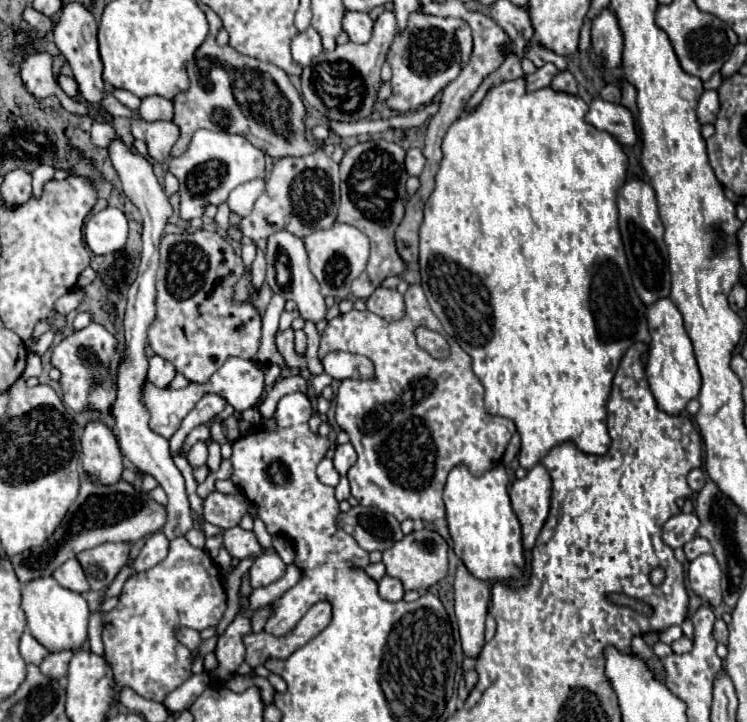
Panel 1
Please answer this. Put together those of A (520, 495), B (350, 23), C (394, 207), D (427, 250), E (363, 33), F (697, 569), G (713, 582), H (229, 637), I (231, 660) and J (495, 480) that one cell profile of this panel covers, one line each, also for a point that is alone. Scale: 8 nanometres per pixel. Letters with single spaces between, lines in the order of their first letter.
A
B E
C
D
F G
H I
J

